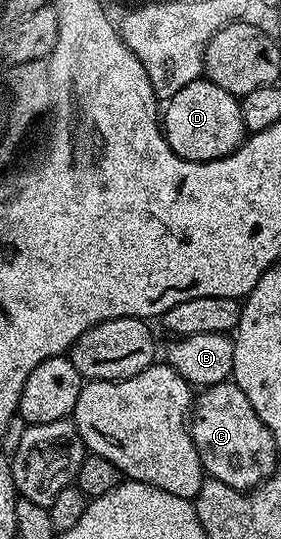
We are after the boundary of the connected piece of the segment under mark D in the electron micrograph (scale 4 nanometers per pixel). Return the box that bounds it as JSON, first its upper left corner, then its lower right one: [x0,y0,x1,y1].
[163,80,247,162]

